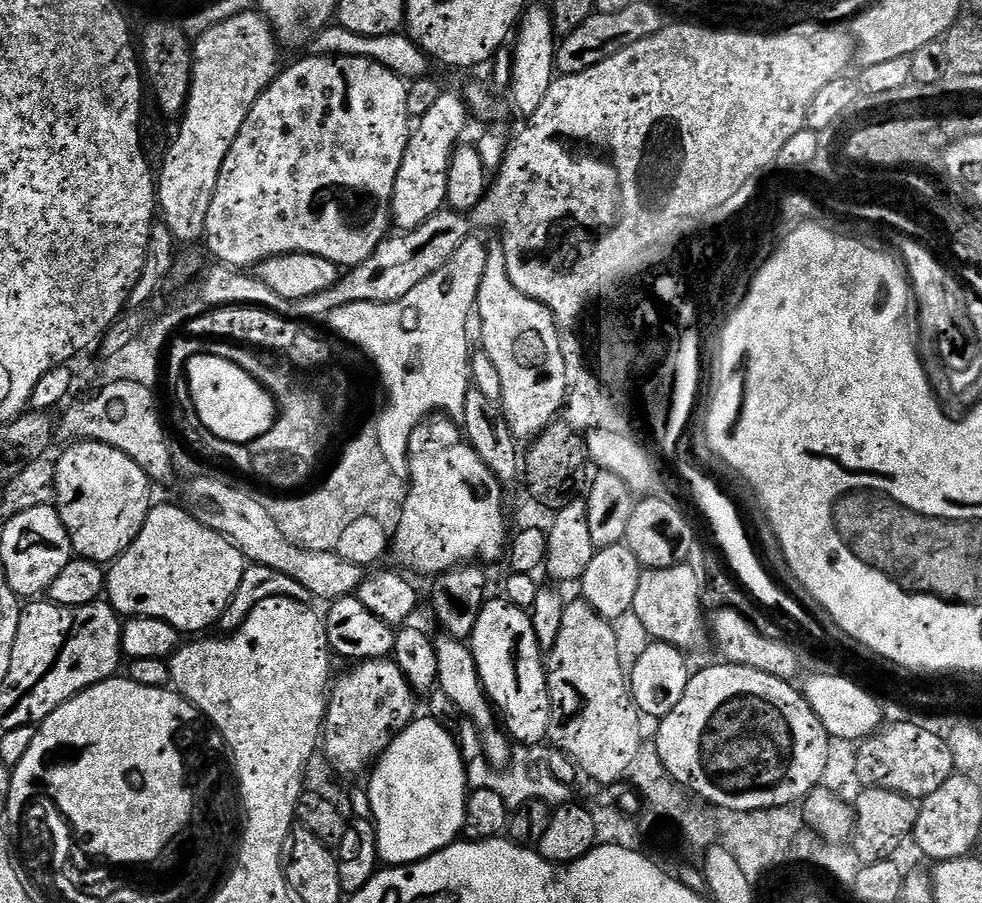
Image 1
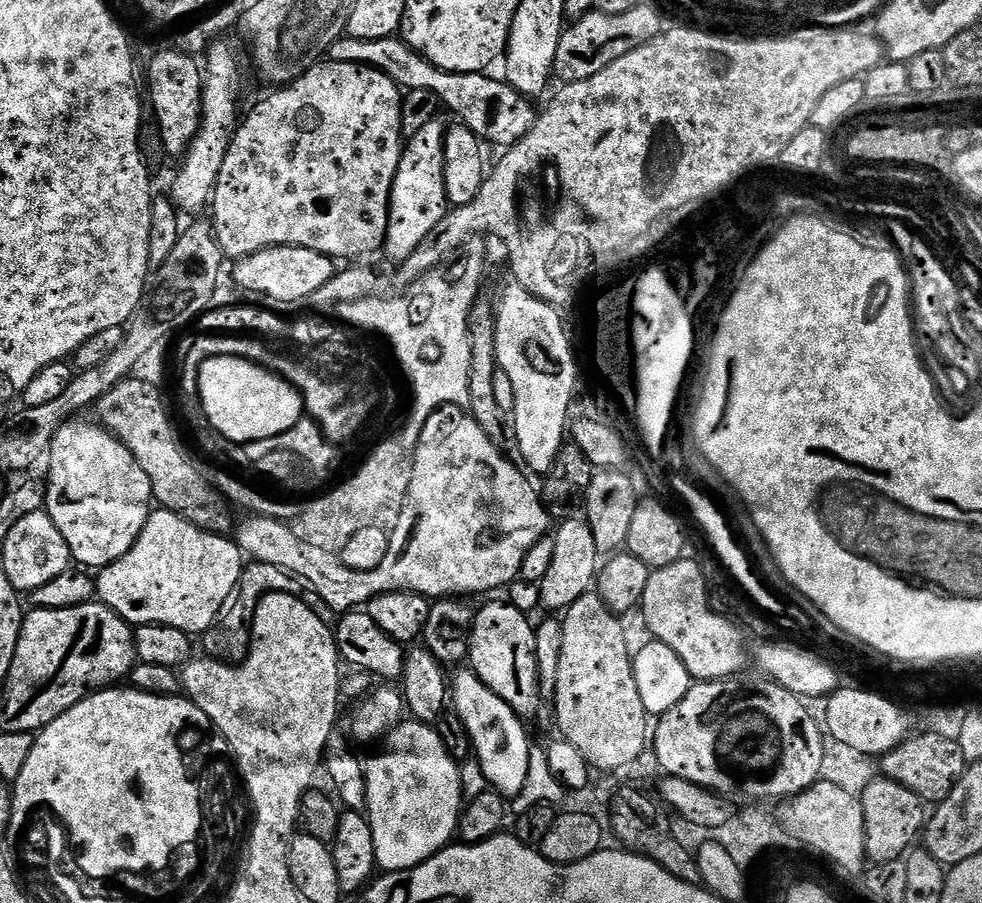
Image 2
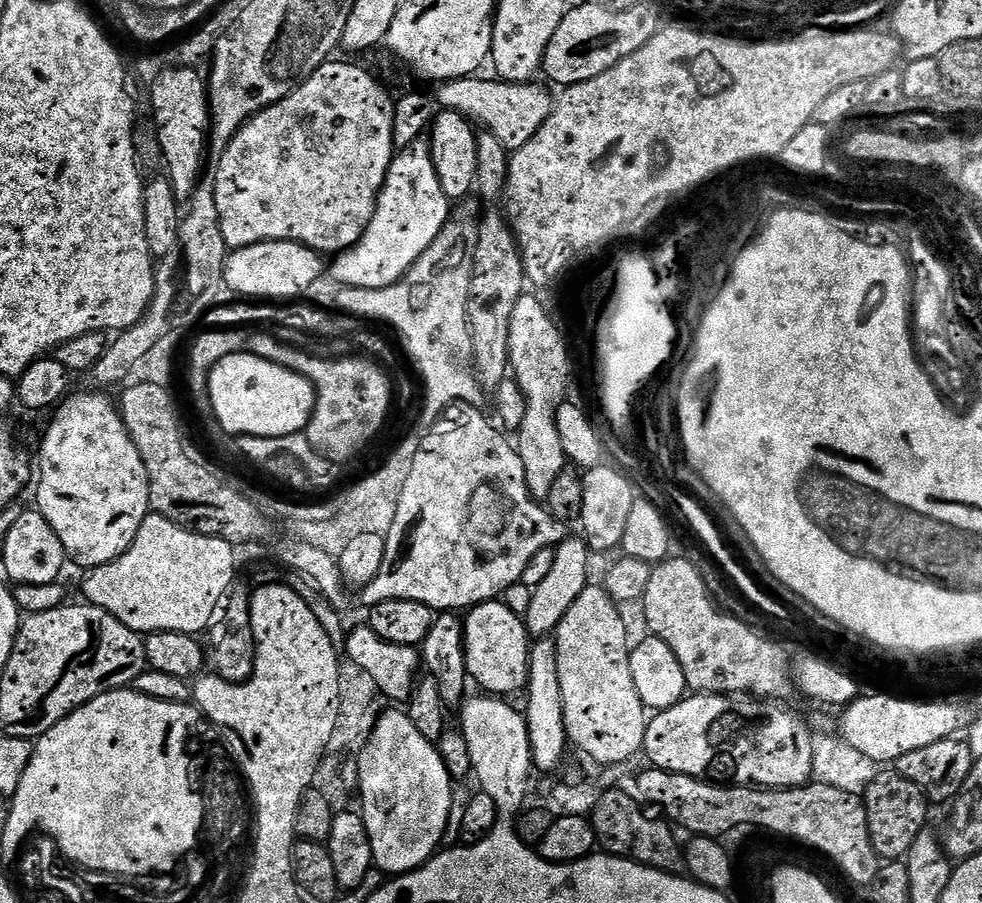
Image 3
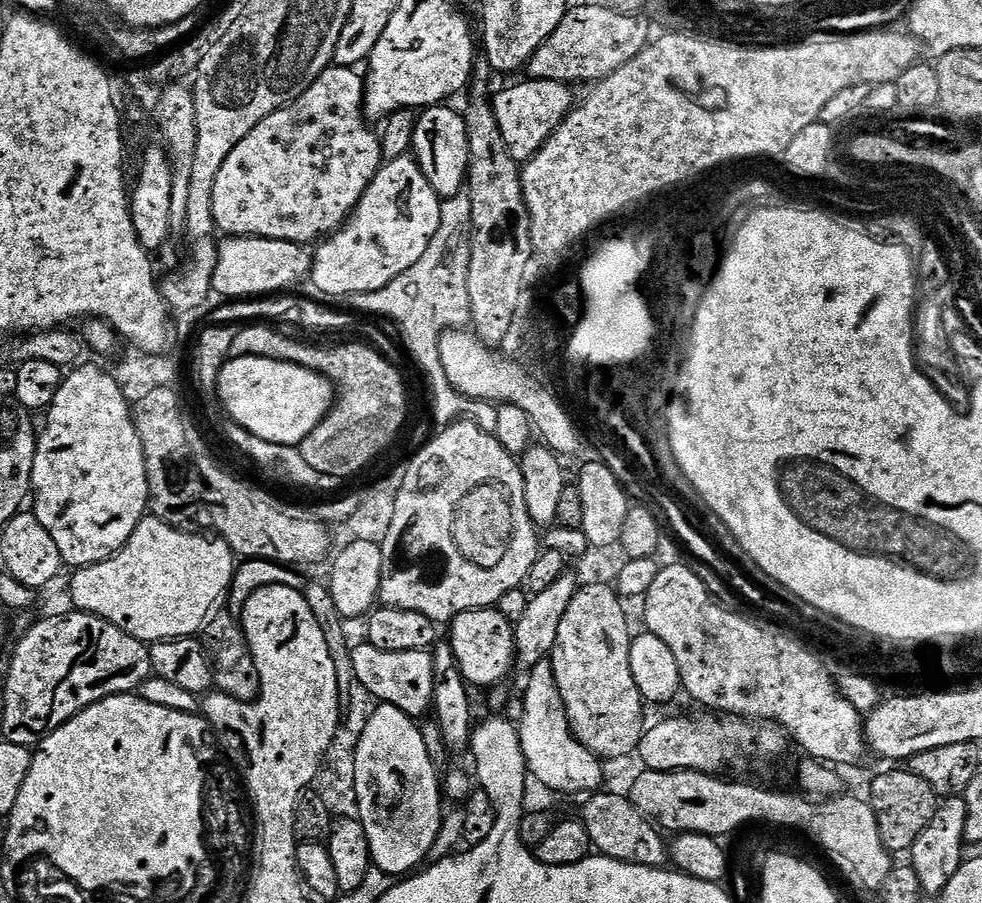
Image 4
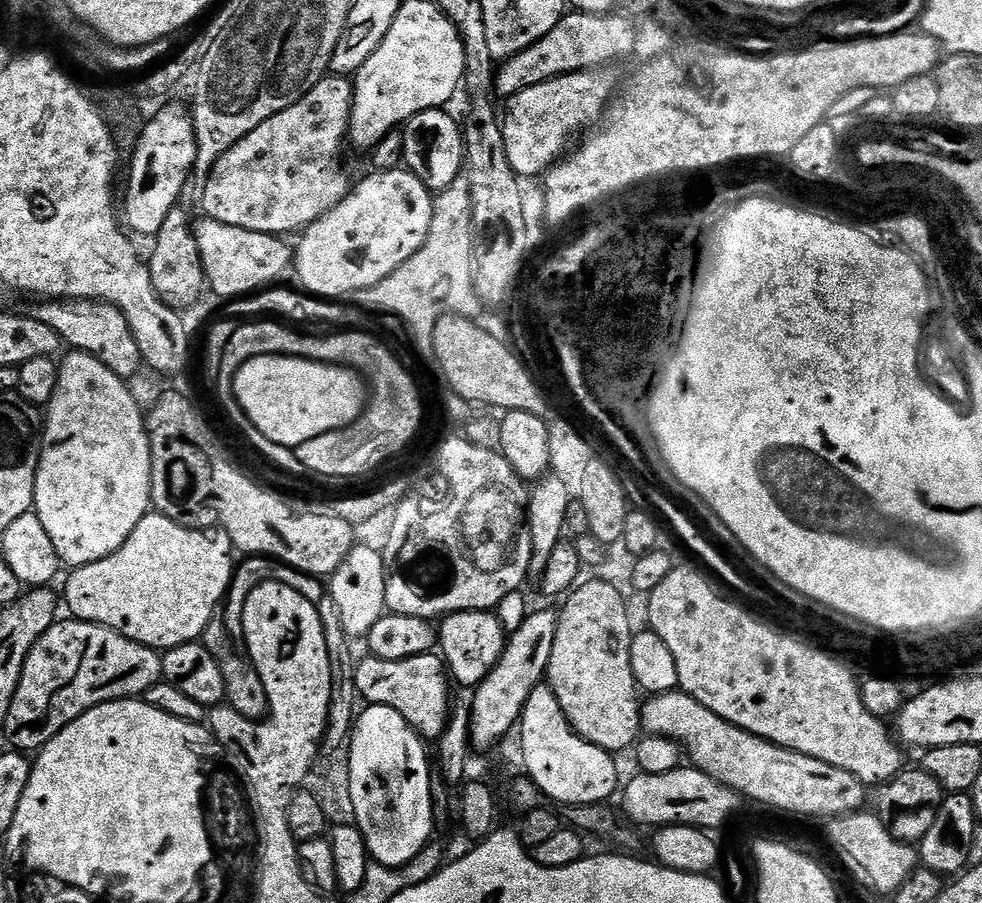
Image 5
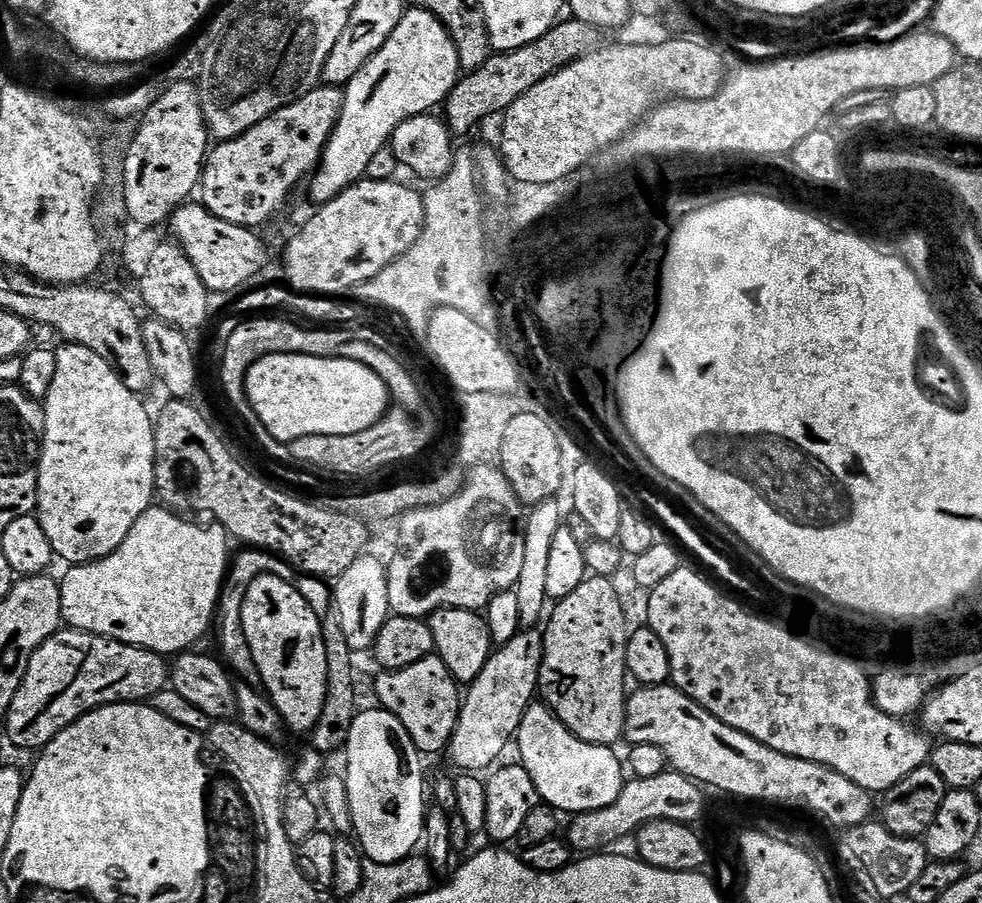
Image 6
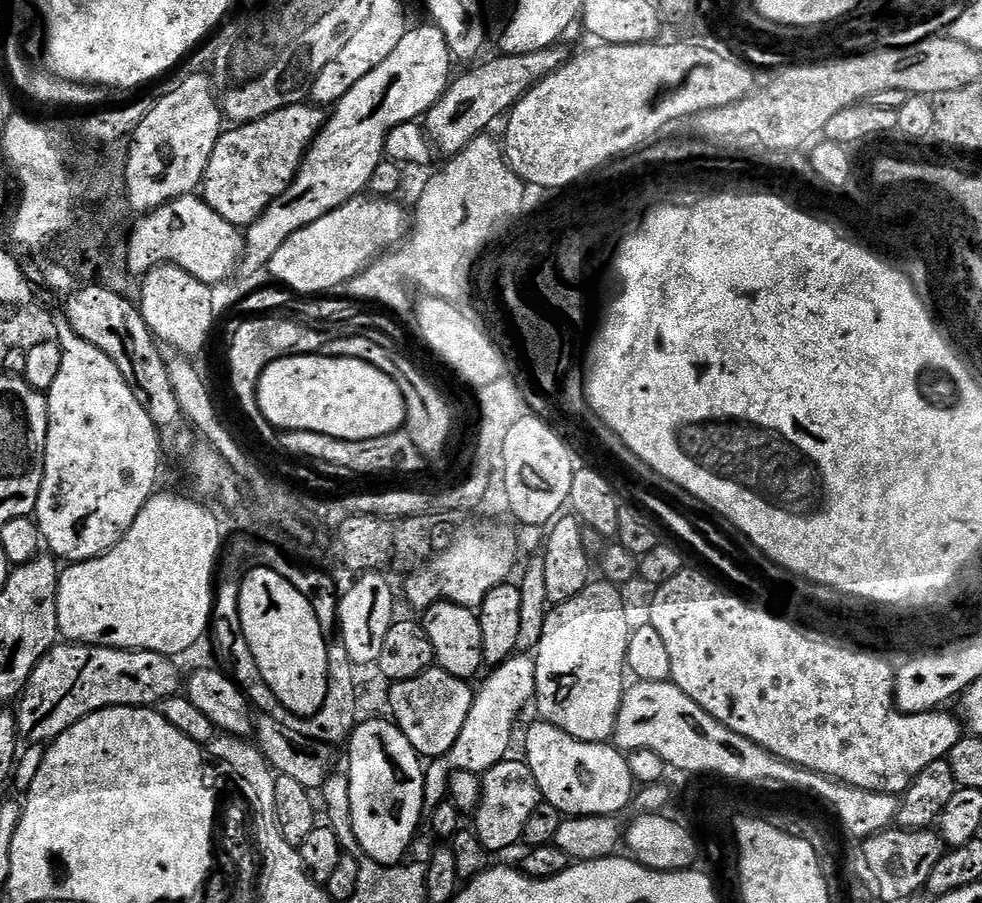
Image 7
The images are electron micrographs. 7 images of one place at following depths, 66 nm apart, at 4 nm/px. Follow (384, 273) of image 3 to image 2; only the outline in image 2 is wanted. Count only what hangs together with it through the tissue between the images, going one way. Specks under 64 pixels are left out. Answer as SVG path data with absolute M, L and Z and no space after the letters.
M437 118L426 122L426 126L422 126L422 130L411 133L403 145L398 174L392 183L392 201L388 207L386 249L388 248L388 256L393 262L402 261L412 254L419 244L428 237L430 230L434 230L434 226L438 226L438 222L442 222L442 218L447 216L450 211L446 182L444 181L444 133L446 124L443 124L442 120Z

